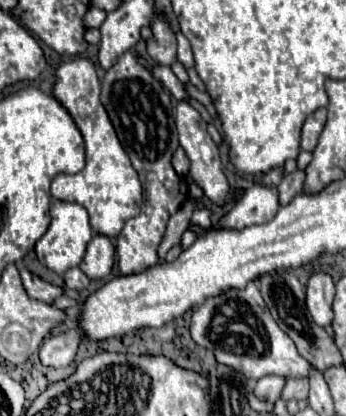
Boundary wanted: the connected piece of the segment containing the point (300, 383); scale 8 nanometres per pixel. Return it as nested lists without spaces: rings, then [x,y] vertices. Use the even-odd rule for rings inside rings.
[[[287,378],[285,390],[283,390],[283,400],[307,400],[309,392],[309,380],[307,378]]]

